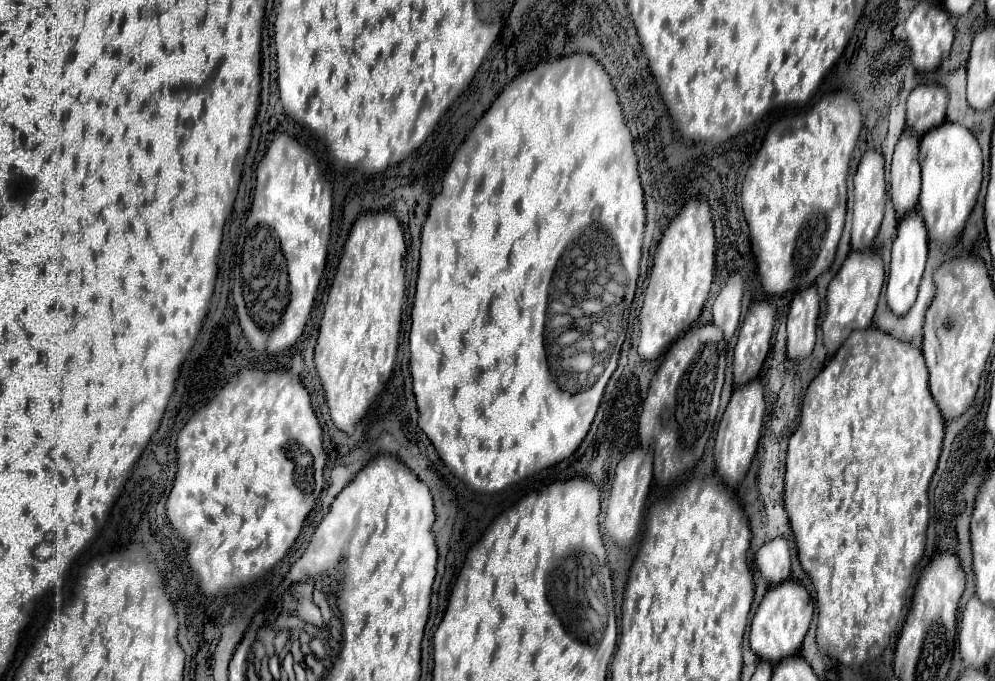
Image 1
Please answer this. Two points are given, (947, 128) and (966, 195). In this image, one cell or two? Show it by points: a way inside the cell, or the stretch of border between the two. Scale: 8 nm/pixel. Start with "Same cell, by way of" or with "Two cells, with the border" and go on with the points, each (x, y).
Same cell, by way of (963, 199)

